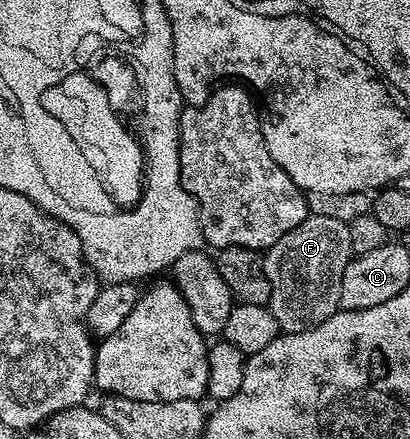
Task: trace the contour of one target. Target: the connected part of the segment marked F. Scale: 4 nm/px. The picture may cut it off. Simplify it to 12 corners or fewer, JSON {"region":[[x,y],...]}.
{"region":[[311,214],[263,260],[282,333],[335,314],[347,223]]}

